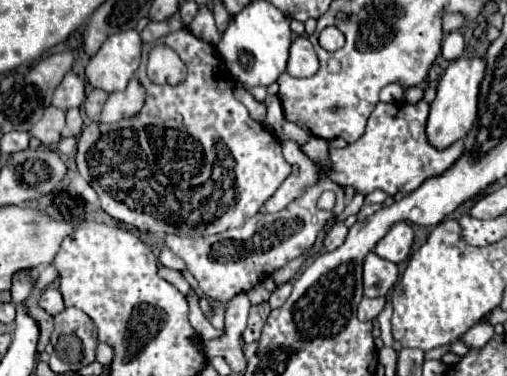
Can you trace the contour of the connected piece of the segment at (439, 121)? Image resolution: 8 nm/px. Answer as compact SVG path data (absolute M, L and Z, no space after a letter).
M458 58L458 60L452 60L444 70L444 74L438 78L436 98L430 104L430 114L426 122L426 136L434 148L444 150L456 140L466 138L470 126L476 120L478 86L482 82L484 70L486 70L486 62L482 58Z

